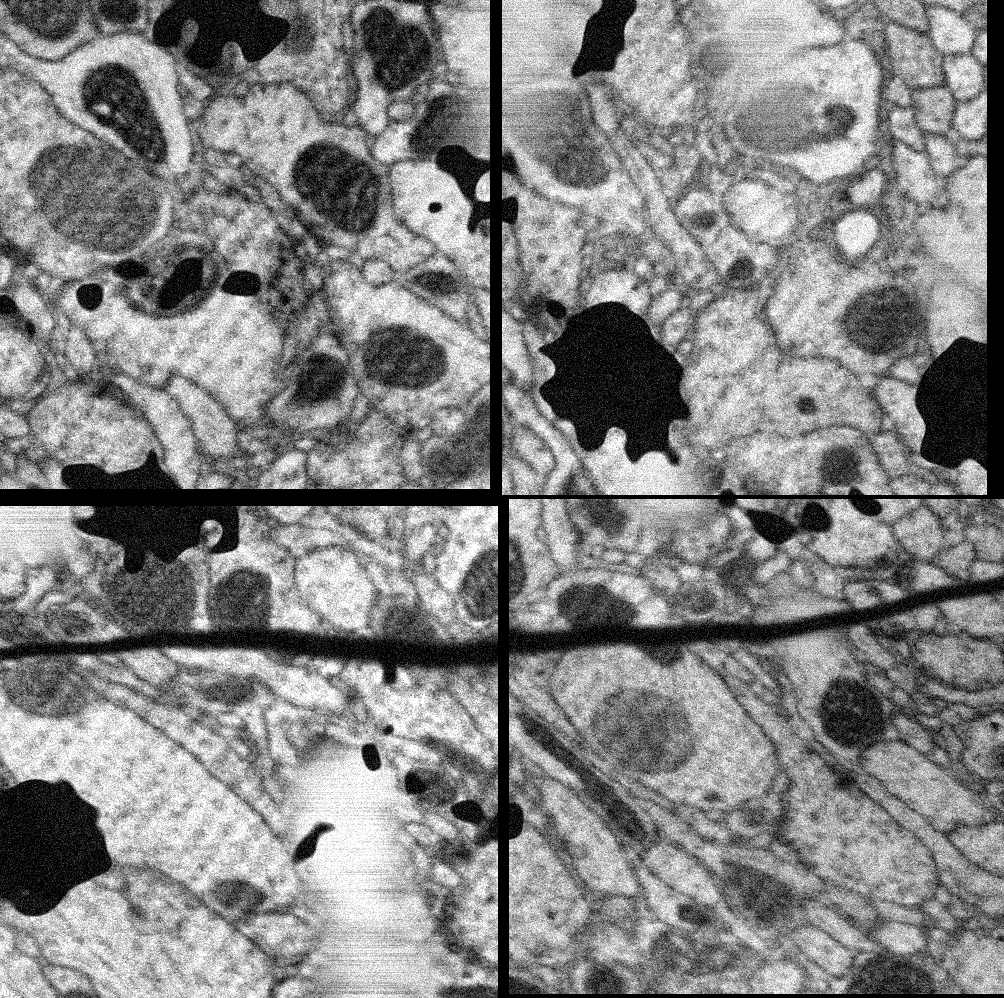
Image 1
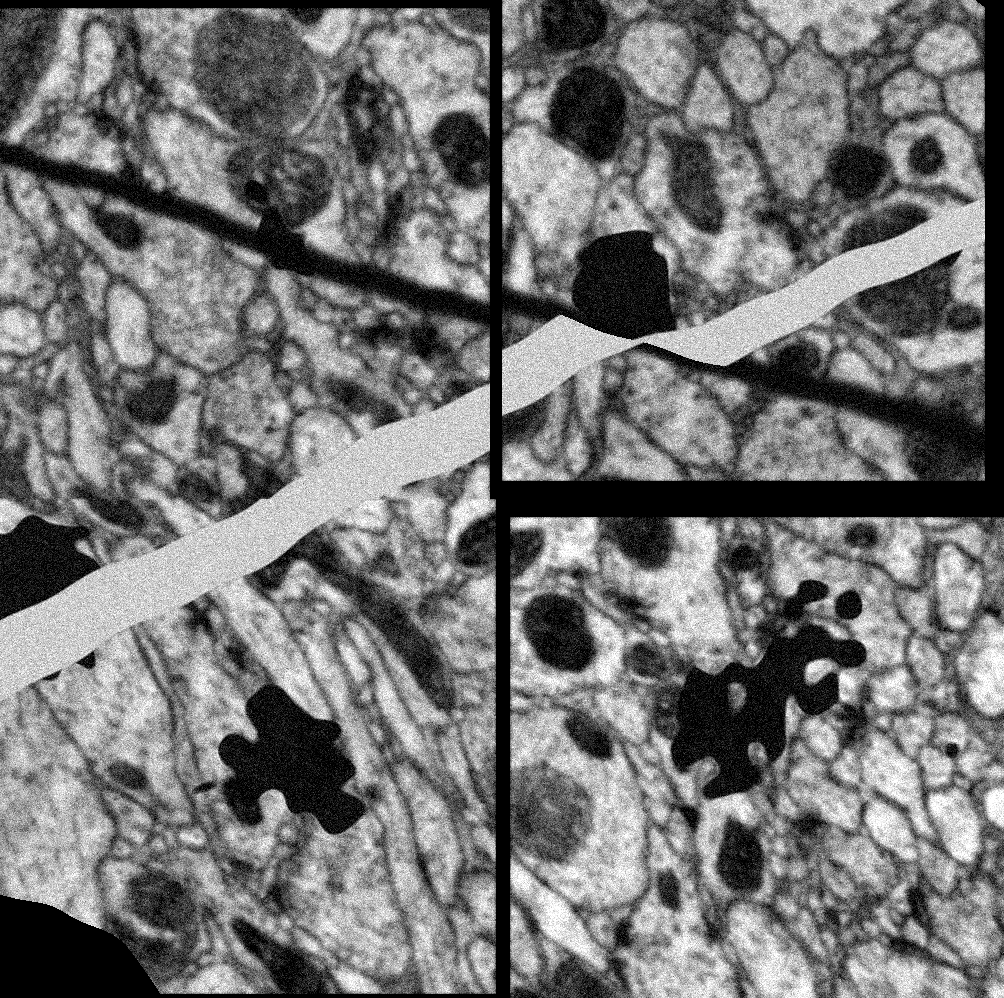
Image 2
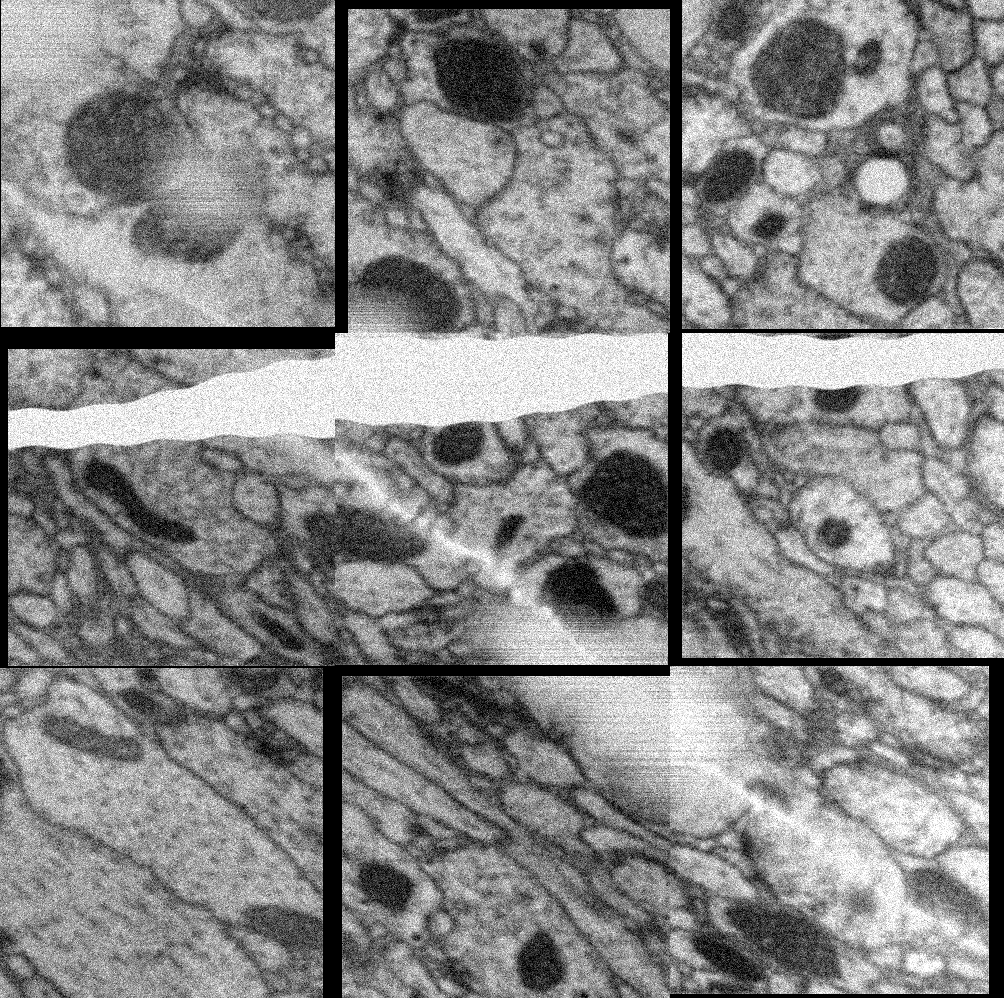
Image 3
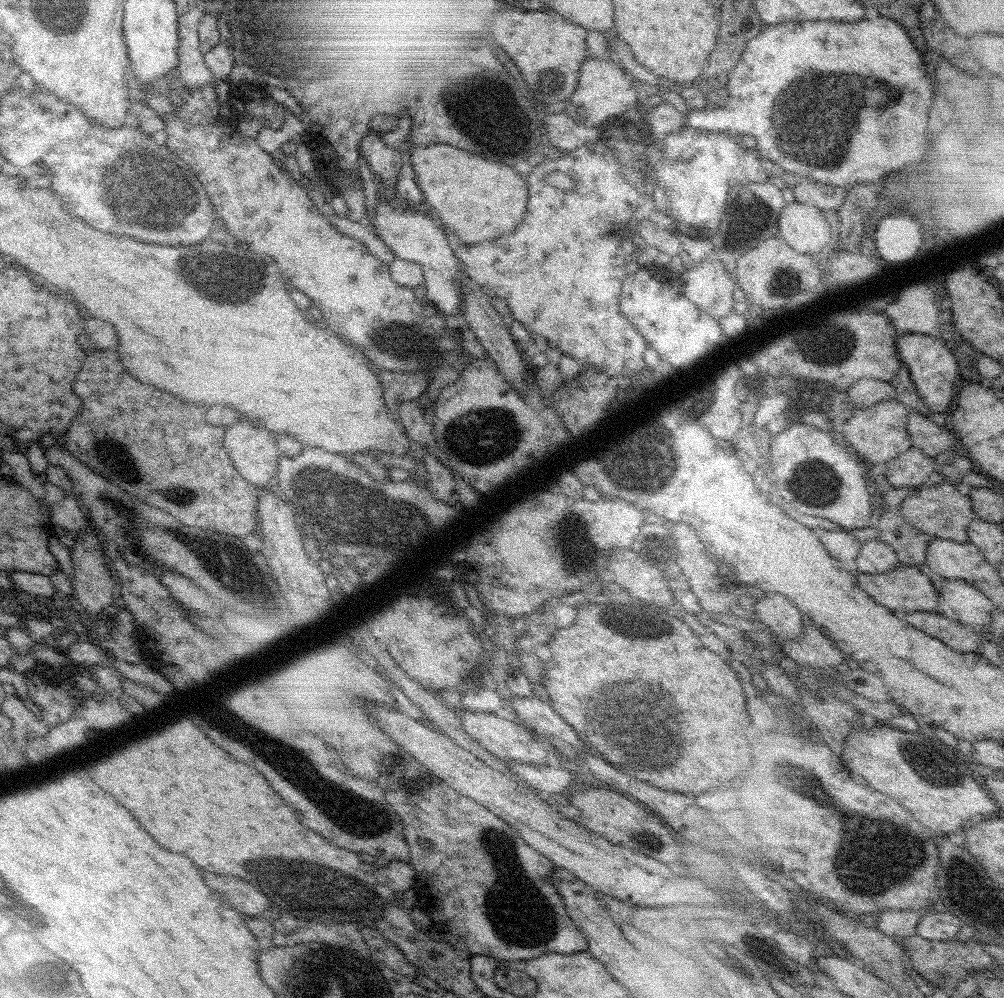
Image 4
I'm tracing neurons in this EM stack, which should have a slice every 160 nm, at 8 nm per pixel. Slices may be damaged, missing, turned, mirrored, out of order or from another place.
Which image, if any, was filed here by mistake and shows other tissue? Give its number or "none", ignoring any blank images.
none

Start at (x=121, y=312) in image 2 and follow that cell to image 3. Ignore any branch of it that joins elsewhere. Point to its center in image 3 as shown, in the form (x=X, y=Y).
(x=160, y=587)

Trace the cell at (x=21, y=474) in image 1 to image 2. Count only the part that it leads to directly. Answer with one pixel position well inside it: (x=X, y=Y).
(x=92, y=277)

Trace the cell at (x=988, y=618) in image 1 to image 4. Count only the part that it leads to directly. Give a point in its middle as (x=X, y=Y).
(x=972, y=606)

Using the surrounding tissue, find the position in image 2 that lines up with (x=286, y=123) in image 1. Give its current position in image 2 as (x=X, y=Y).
(x=443, y=79)

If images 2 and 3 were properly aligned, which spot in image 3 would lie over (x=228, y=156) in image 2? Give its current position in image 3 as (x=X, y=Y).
(x=120, y=236)

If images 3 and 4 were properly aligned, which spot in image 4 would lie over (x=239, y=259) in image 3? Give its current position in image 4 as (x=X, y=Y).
(x=255, y=318)

